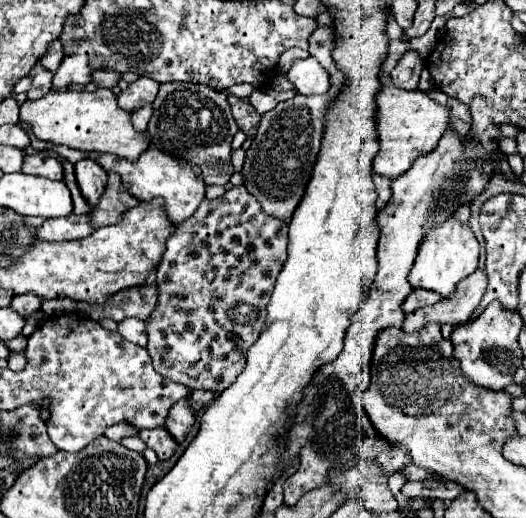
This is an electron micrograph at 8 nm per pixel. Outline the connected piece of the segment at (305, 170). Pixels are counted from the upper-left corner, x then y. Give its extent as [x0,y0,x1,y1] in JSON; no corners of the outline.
[241,26,343,222]

